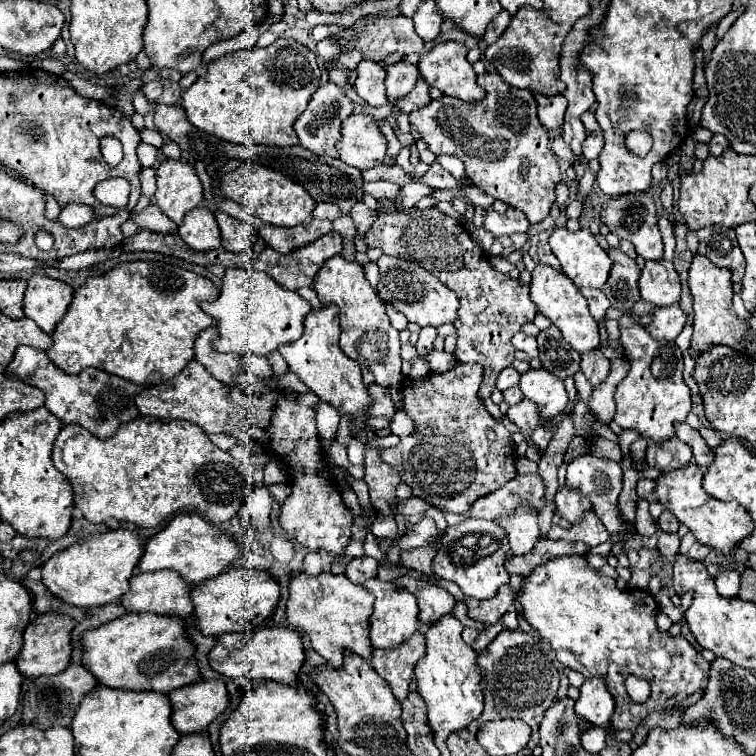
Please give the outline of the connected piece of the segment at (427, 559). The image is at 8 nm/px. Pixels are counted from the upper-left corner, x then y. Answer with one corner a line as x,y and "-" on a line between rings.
416,547
416,549
408,549
408,551
402,551
400,553
400,561
404,563
404,567
408,569
418,569
418,571
424,571
424,573
430,573
430,565
432,565
432,559
436,555
436,547

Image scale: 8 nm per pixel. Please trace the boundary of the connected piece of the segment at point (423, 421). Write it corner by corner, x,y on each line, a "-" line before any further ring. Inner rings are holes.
458,363
454,369
446,373
430,373
426,379
412,381
408,379
402,387
402,411
406,411
414,419
414,433
400,439
396,447
380,449
380,457
392,465
400,479
412,489
414,497
420,497
428,503
440,503
438,509
450,511
452,501
452,513
466,513
472,503
478,497
484,497
496,489
500,489
504,483
516,477
516,453
510,441
510,431
506,431
480,403
478,399
478,387
482,383
482,365
478,363
-
486,427
492,427
496,431
496,439
488,441

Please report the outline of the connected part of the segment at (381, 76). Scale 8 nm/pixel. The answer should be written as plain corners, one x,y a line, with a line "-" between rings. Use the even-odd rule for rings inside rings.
362,59
356,71
358,71
358,77
354,81
356,93
372,107
386,105
386,89
384,89
386,71
378,63
368,61
368,59
366,61

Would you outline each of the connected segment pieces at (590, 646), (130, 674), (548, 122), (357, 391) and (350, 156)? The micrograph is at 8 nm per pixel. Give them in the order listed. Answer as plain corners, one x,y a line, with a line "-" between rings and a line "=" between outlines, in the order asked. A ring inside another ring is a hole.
562,555
536,567
528,577
524,577
516,603
520,605
522,617
552,645
556,659
564,667
570,667
584,677
600,675
604,679
616,701
612,715
614,731
628,729
634,733
652,711
674,705
690,707
704,693
700,689
690,695
668,695
672,691
668,691
666,677
670,671
680,669
678,661
694,663
700,671
708,671
708,661
682,635
670,637
656,629
658,603
648,591
618,591
614,579
598,575
582,555
-
674,653
684,657
674,657
-
628,673
650,683
650,697
646,703
634,703
630,699
624,685
=
126,613
96,629
82,633
82,663
110,689
156,691
168,695
170,691
190,685
200,679
194,659
194,647
184,635
184,621
178,617
162,617
154,613
=
562,95
534,97
538,103
538,119
546,129
560,129
564,123
564,111
566,111
566,99
=
330,303
330,305
322,305
320,309
312,309
304,319
302,337
294,343
282,345
278,351
282,353
290,371
294,371
300,377
300,381
306,383
308,389
320,397
320,401
332,403
340,411
340,415
354,415
352,435
368,439
374,433
364,431
364,423
366,423
364,411
372,403
372,397
368,395
368,389
362,383
360,365
342,353
338,339
340,339
338,307
334,307
334,303
=
352,113
342,121
342,139
338,141
338,157
360,171
370,169
386,157
386,137
378,131
374,117

